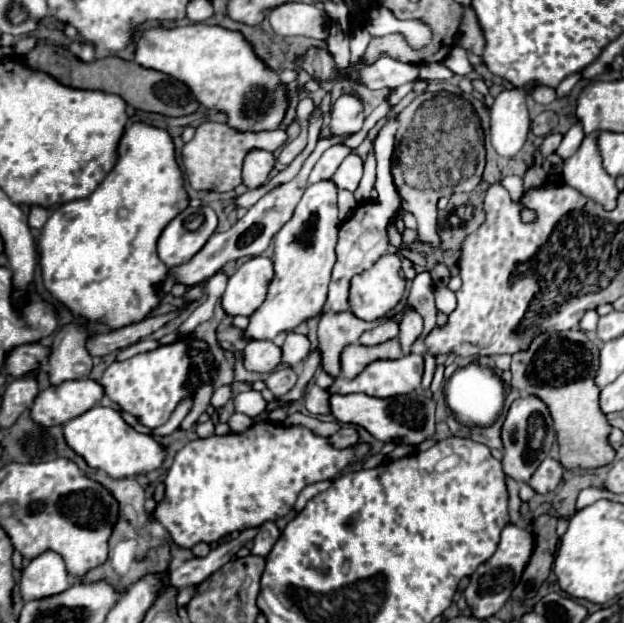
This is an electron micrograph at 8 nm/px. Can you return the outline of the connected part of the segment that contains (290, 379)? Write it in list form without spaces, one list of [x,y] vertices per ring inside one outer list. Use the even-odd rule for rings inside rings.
[[[280,367],[268,375],[266,387],[274,393],[276,399],[280,399],[282,395],[286,395],[294,387],[296,379],[298,379],[298,375],[292,367]]]

